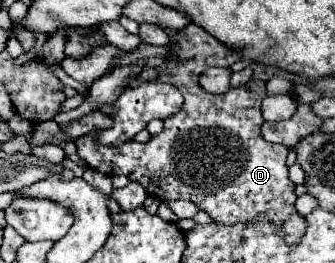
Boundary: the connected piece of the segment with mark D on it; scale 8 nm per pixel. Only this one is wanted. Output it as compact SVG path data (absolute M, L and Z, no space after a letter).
M188 24L166 48L176 60L164 60L162 66L156 66L160 72L156 80L168 82L182 92L182 110L166 118L164 130L146 144L128 140L120 146L104 146L96 142L100 130L90 132L74 140L78 156L96 172L106 176L124 174L130 180L138 180L144 190L158 200L190 200L218 224L250 222L260 214L278 218L276 230L288 246L296 246L306 232L306 220L294 210L296 194L286 166L288 148L266 142L260 134L264 122L260 104L266 96L266 84L250 80L222 96L204 92L198 84L202 72L213 66L230 67L242 56L236 50L222 46L200 26Z

